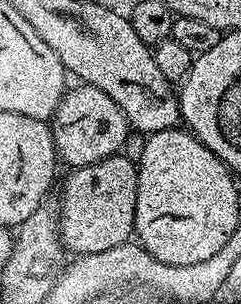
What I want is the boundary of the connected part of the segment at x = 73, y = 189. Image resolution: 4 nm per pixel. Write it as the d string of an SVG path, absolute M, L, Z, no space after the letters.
M125 155L105 157L100 163L71 168L60 196L60 236L74 255L112 251L135 236L138 167Z

